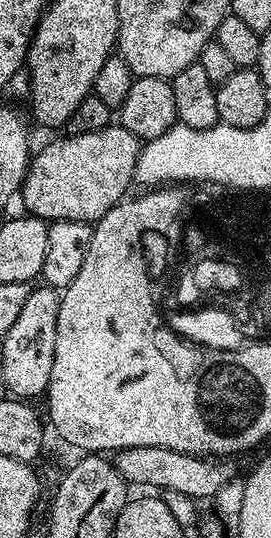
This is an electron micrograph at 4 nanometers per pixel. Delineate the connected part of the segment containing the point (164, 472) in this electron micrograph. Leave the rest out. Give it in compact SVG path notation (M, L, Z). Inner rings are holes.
M129 447L114 454L113 464L128 486L148 485L148 490L180 492L194 499L214 499L225 483L237 476L236 462L225 457L194 457L165 447Z

